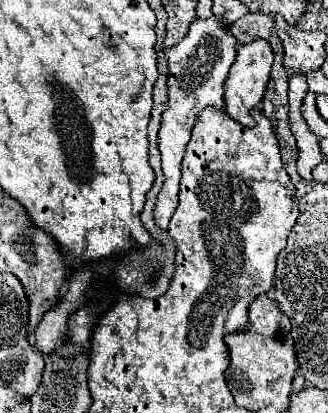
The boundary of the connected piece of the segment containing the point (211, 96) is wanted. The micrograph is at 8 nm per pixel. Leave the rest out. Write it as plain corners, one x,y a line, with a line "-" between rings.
211,16
209,20
193,20
187,36
165,50
167,58
167,108
161,114
159,128
159,150
161,150
161,166
165,174
165,184
157,196
155,204
155,220
161,228
167,228
169,218
173,216
179,200
179,180
181,180
181,162
185,148
191,140
191,130
197,124
199,112
207,106
223,110
223,82
229,74
229,68
235,60
235,36
225,28
223,20

